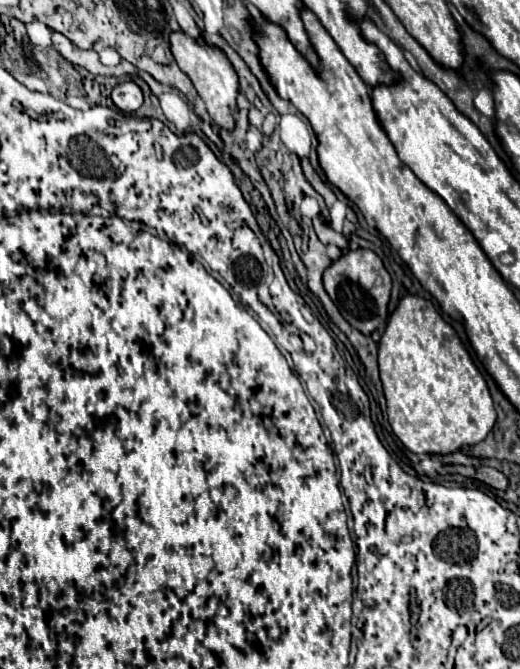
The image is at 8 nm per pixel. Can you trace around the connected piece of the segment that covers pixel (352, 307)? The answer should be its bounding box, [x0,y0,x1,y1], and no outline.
[323,250,391,334]

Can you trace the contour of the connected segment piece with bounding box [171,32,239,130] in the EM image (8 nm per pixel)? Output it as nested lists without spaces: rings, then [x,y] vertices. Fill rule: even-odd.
[[[183,32],[171,34],[171,52],[173,52],[179,68],[191,78],[197,94],[205,102],[215,124],[223,130],[233,130],[235,128],[235,114],[237,114],[239,80],[237,80],[237,74],[235,74],[231,62],[227,60],[227,56],[209,44],[197,44],[193,38],[189,38]]]

